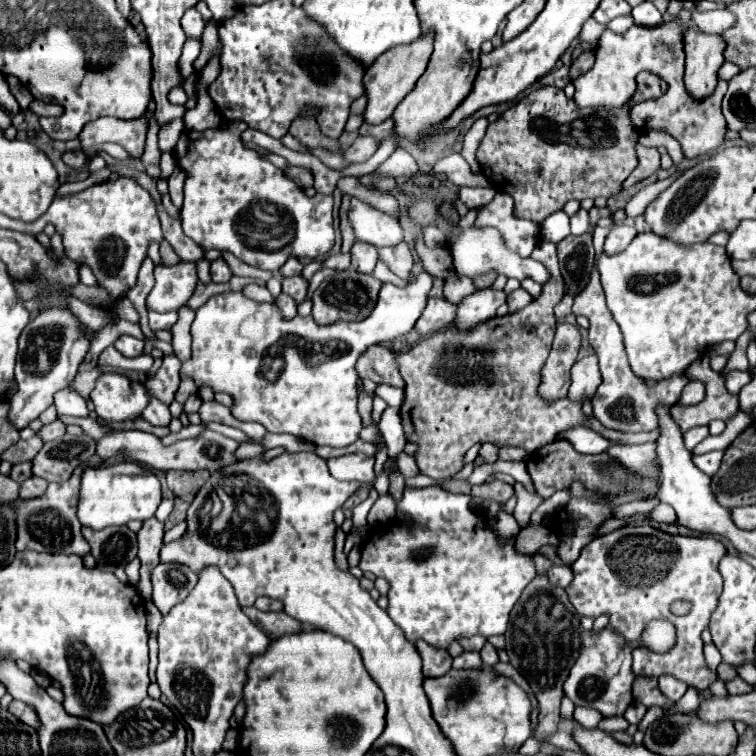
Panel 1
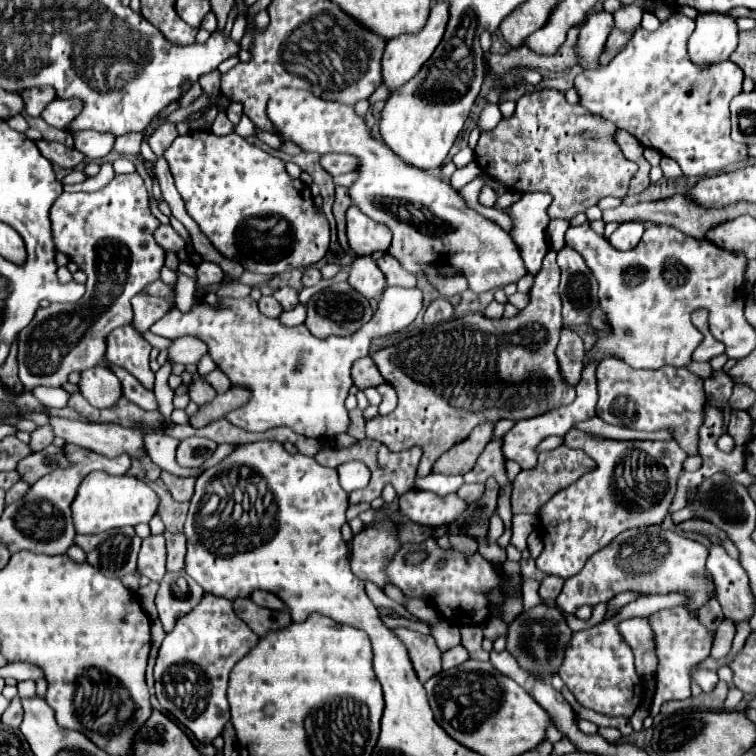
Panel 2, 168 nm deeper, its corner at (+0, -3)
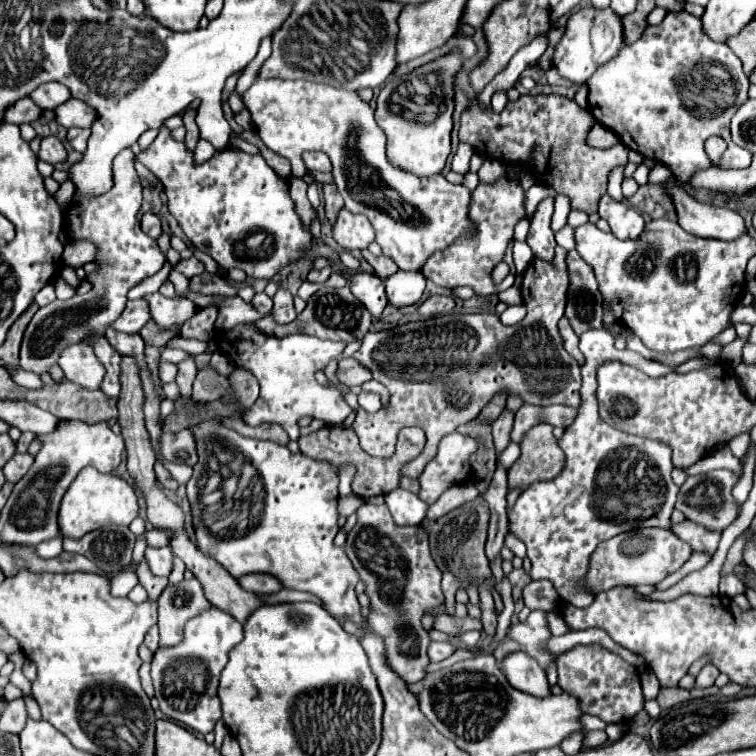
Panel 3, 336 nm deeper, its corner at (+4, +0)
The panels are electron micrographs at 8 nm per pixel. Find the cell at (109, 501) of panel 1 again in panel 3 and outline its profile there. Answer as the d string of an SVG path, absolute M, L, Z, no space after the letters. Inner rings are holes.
M88 466L82 468L80 474L74 478L70 488L66 490L58 520L60 520L60 534L64 538L80 538L96 528L102 528L104 524L130 524L138 516L138 496L134 488L114 476L114 474L100 474L96 468Z

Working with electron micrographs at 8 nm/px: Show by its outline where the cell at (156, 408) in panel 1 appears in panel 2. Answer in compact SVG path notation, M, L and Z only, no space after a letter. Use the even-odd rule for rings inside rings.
M112 365L112 371L118 375L126 399L130 399L132 403L136 403L136 405L142 407L144 411L156 411L156 409L158 409L158 401L156 401L154 391L146 389L136 377L132 377L132 375L130 375L128 371L124 371L122 367Z

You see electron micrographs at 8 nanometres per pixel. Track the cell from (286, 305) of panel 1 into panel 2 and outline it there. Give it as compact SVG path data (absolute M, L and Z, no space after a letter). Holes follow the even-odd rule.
M272 295L262 297L262 299L258 301L258 305L260 305L260 311L262 311L266 317L280 317L280 313L282 313L280 303L276 303L276 299L274 299Z

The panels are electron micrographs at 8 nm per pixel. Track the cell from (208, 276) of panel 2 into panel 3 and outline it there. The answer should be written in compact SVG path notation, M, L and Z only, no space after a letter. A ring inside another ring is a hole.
M192 256L192 258L188 258L188 260L184 260L184 258L178 260L178 264L174 266L174 270L182 272L186 278L192 278L192 276L204 272L204 264L202 264L196 256Z

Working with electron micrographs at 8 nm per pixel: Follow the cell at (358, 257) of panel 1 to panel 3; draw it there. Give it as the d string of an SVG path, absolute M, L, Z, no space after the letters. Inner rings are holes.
M356 272L356 274L352 274L350 290L368 308L368 312L374 318L382 316L382 312L388 304L388 298L384 292L384 282L378 276L366 274L366 272Z

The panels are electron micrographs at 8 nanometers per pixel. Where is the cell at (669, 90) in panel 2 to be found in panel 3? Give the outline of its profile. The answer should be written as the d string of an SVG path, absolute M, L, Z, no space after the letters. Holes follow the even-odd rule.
M682 10L668 12L664 22L658 26L648 26L636 44L622 48L614 60L594 72L594 76L588 80L588 108L600 124L618 134L626 148L642 154L644 158L670 166L676 180L686 182L698 170L712 166L704 150L704 142L710 136L722 136L728 142L720 168L748 168L752 154L736 146L730 138L730 120L736 114L736 108L748 100L748 88L750 80L742 70L740 58L724 42L714 42L708 38L708 34L702 30L700 18Z

